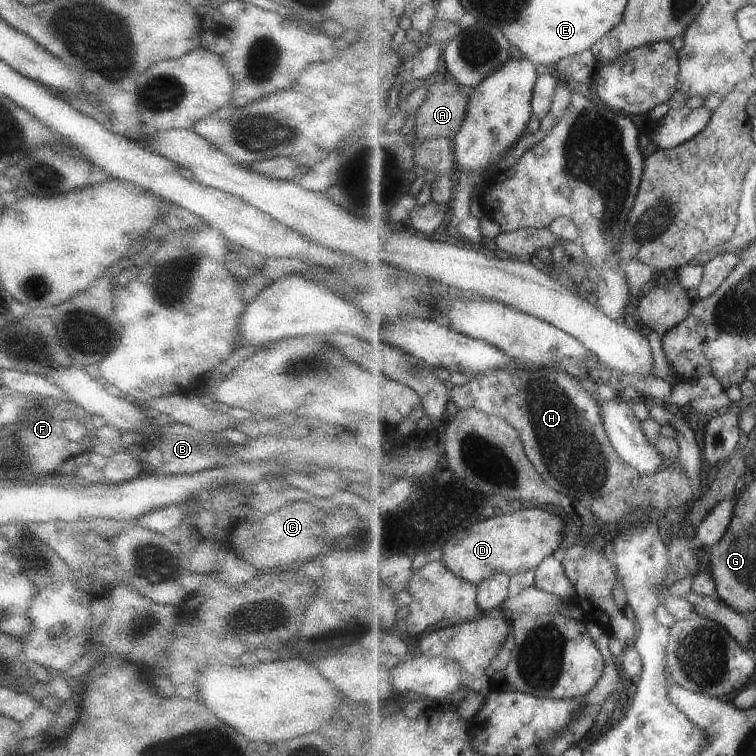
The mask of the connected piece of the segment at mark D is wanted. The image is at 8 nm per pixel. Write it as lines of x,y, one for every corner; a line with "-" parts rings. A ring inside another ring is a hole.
531,506
527,510
519,510
515,514
495,516
491,520
483,520
453,540
447,542
443,548
441,559
457,576
461,575
467,580
479,584
482,580
499,572
510,575
521,574
536,569
550,556
561,554
560,547
567,534
567,522
563,516
555,512
547,512
547,508

